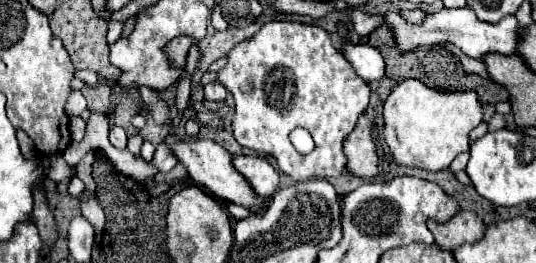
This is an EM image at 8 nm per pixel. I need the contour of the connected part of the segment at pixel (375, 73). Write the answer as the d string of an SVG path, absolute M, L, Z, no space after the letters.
M345 22L339 24L339 34L343 38L343 46L347 50L345 52L345 58L349 60L349 64L353 64L353 70L365 80L365 82L373 82L373 80L381 80L385 76L385 62L383 62L383 56L369 44L361 46L353 46L345 40Z

